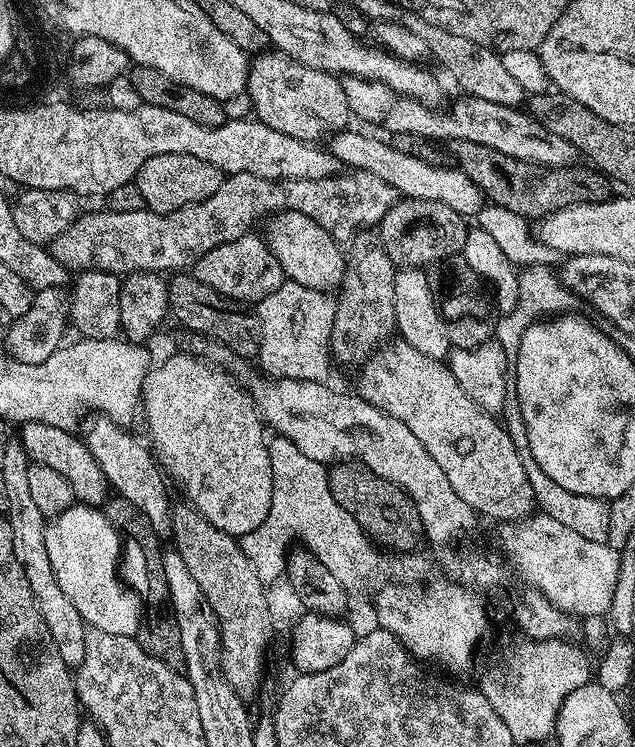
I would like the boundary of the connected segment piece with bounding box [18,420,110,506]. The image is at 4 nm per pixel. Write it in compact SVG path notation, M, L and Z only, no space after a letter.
M25 420L19 425L18 442L26 450L29 461L33 464L50 466L56 473L62 474L66 482L70 482L70 490L74 490L76 500L89 506L100 506L109 499L110 489L106 474L102 474L102 466L94 462L87 444L75 431L58 426L46 426L46 422Z

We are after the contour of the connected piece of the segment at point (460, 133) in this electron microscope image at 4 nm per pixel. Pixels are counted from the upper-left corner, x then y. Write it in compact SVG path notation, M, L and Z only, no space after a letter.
M344 76L344 89L346 102L350 106L355 119L365 120L368 124L384 124L388 132L401 132L404 136L425 136L428 140L465 140L466 142L479 142L481 146L490 146L490 150L498 150L501 154L510 154L510 158L522 158L522 162L534 162L547 168L567 168L575 165L578 153L575 146L565 139L546 130L542 123L535 120L527 111L520 108L507 108L498 106L498 102L486 102L482 98L474 98L467 94L461 95L460 101L449 112L440 113L435 107L428 107L413 97L404 96L390 86L379 84L378 81L364 80L361 77Z

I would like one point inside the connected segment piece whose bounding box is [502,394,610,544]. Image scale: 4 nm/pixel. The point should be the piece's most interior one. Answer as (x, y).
(590, 517)

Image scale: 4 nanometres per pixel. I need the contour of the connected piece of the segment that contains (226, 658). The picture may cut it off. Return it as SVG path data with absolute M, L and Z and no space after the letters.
M187 502L173 503L171 536L176 543L173 544L175 552L182 554L182 562L186 562L202 594L206 594L206 602L210 602L210 610L214 610L220 623L222 674L239 696L251 698L264 680L264 655L272 640L272 608L264 593L265 581L256 573L250 558L246 558L239 539L206 522Z

